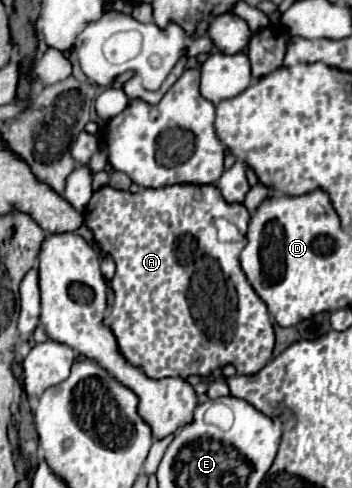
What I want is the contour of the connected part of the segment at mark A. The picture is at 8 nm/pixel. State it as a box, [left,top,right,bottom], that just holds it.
[85,185,275,377]

